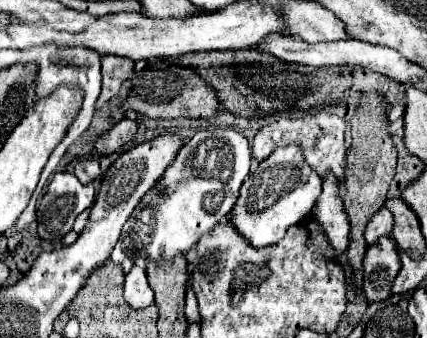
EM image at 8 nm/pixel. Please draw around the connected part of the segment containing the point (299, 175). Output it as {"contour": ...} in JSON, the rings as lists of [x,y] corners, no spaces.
{"contour":[[[278,147],[266,161],[258,165],[252,175],[248,175],[248,181],[244,181],[240,187],[240,197],[236,199],[228,221],[254,249],[274,245],[284,237],[290,225],[300,223],[312,211],[320,193],[322,181],[318,181],[316,171],[304,161],[300,147]]]}

